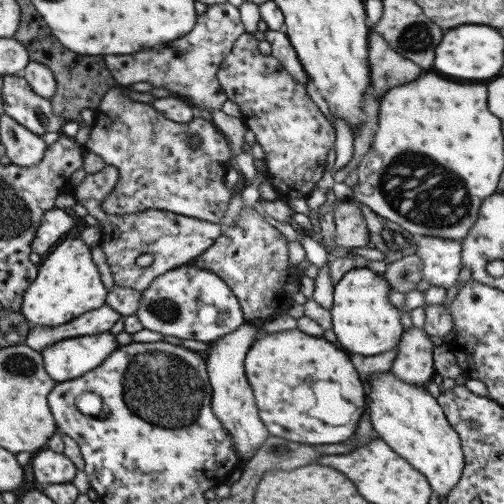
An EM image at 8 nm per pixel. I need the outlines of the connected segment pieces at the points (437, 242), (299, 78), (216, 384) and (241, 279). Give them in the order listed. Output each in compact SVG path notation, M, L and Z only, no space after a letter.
M426 237L418 243L416 254L423 260L423 279L431 286L450 288L460 276L462 262L462 240Z
M265 31L265 40L270 42L272 48L271 54L274 55L283 65L284 68L292 75L296 82L306 88L308 76L306 75L295 48L292 46L288 35L283 31Z
M241 324L234 332L219 338L212 342L211 347L206 352L207 374L211 387L213 388L213 397L211 398L211 407L216 418L220 420L221 425L232 437L237 455L239 456L240 466L244 466L254 453L261 448L264 441L269 437L268 429L262 422L252 396L252 388L246 380L244 374L244 358L256 340L257 328L252 328L248 324Z
M258 207L241 209L234 226L223 228L221 235L192 262L195 267L217 274L239 300L246 321L254 318L268 320L286 314L293 304L293 294L299 291L298 278L292 280L288 263L286 237L264 220Z

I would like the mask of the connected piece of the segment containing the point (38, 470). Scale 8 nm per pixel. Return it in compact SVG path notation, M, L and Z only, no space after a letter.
M44 450L32 460L32 474L37 482L46 484L71 483L77 473L76 467L64 453L58 454L52 450Z

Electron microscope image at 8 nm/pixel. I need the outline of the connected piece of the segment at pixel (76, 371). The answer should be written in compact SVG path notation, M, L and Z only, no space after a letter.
M106 331L55 342L40 354L49 375L59 383L94 370L118 347L116 336Z

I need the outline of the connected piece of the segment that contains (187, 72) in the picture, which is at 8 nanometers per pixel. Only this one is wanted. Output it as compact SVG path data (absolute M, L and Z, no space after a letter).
M228 1L217 5L208 5L202 15L197 15L193 29L183 36L162 44L158 48L142 50L128 56L106 55L106 66L118 84L131 86L134 83L148 82L154 88L164 87L178 97L192 102L195 109L212 111L221 110L227 101L226 94L220 86L217 72L220 63L230 54L234 43L246 33L239 7Z

